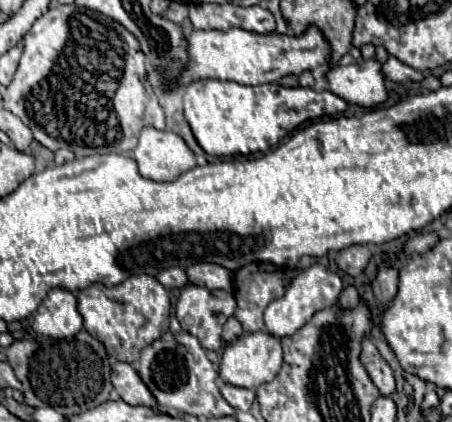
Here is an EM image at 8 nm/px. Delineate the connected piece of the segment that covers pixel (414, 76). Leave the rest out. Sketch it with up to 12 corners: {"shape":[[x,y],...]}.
{"shape":[[396,57],[384,63],[384,75],[392,81],[422,81],[416,71]]}

